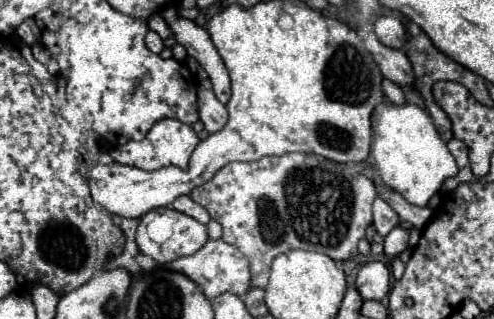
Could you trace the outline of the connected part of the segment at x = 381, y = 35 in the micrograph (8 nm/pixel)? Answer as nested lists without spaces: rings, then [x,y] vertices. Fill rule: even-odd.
[[[379,17],[375,21],[375,35],[377,39],[393,49],[401,49],[405,45],[405,27],[397,17]]]

